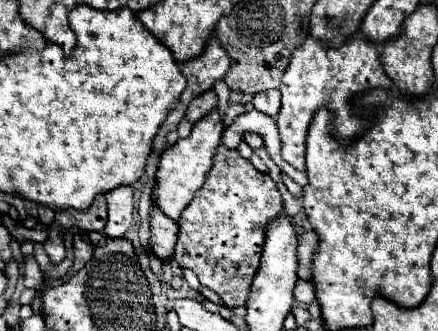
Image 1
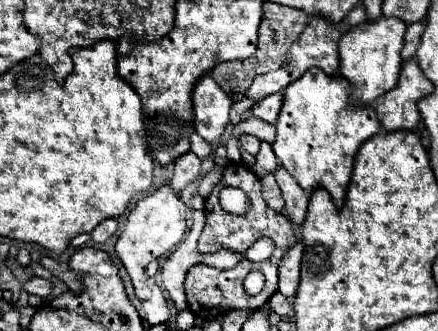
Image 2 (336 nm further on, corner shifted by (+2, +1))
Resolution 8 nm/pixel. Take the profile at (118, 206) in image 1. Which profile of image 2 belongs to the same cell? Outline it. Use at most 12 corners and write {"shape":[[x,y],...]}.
{"shape":[[118,219],[104,221],[92,231],[96,243],[104,243],[116,233]]}

